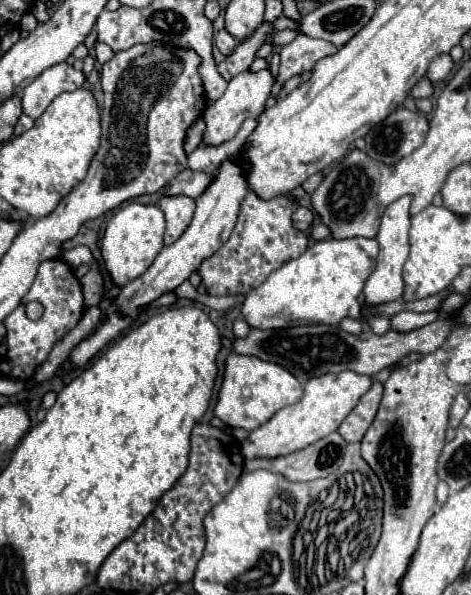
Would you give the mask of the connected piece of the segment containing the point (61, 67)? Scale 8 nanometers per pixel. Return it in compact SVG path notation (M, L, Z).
M57 63L45 69L35 81L31 81L25 87L21 95L23 113L29 115L31 119L37 119L57 95L65 91L75 91L83 87L83 83L85 83L85 75L81 71L75 71L67 63Z

